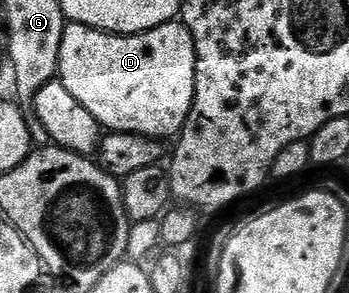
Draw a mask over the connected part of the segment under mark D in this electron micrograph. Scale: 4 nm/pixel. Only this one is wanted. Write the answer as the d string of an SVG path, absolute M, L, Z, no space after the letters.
M180 21L163 23L160 27L143 31L137 35L112 35L109 31L99 31L81 23L69 22L61 45L58 82L66 85L66 89L70 89L70 93L74 97L78 97L78 101L82 101L82 105L86 105L86 109L90 109L90 113L94 113L94 117L100 122L101 128L108 131L129 131L135 135L149 135L152 139L164 141L167 140L167 135L172 135L171 137L179 136L192 108L194 85L196 84L196 46L194 45L194 37L190 33L190 29Z

